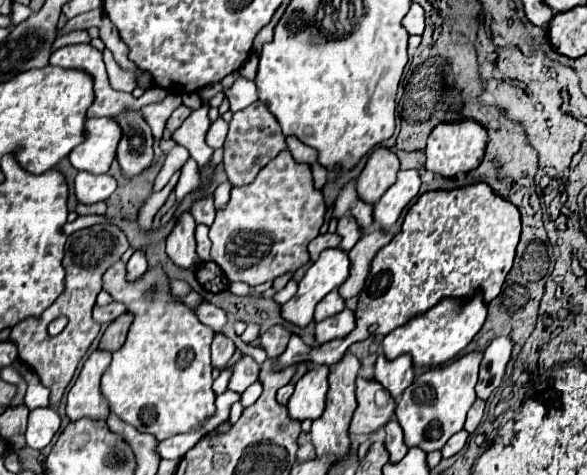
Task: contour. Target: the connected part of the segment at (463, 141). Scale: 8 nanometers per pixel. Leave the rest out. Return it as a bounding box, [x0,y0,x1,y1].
[426,119,486,179]

